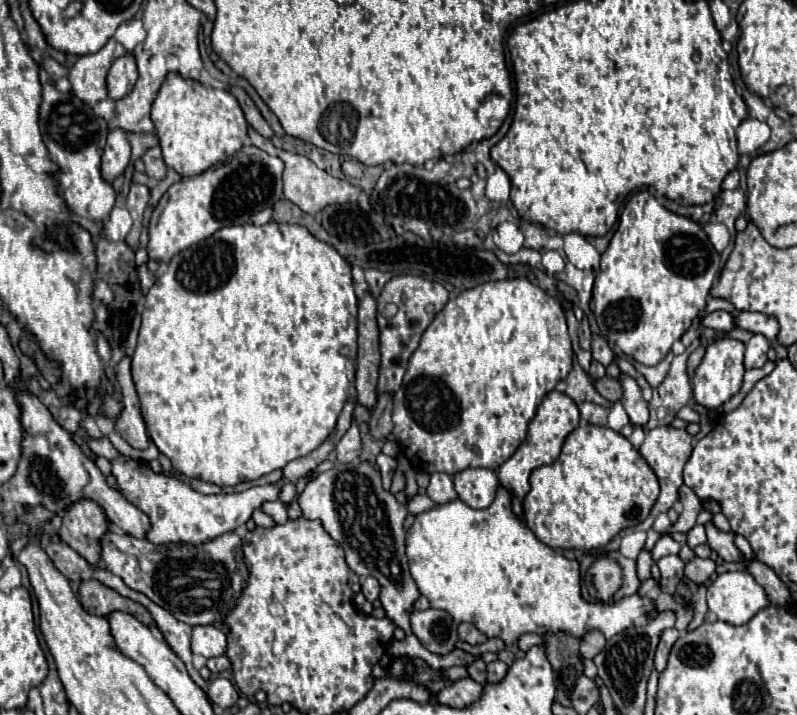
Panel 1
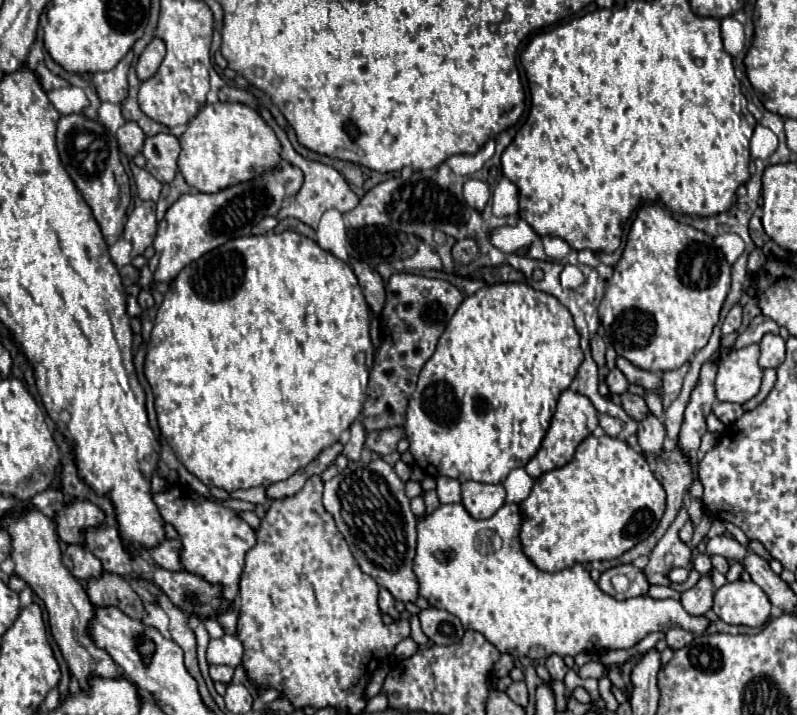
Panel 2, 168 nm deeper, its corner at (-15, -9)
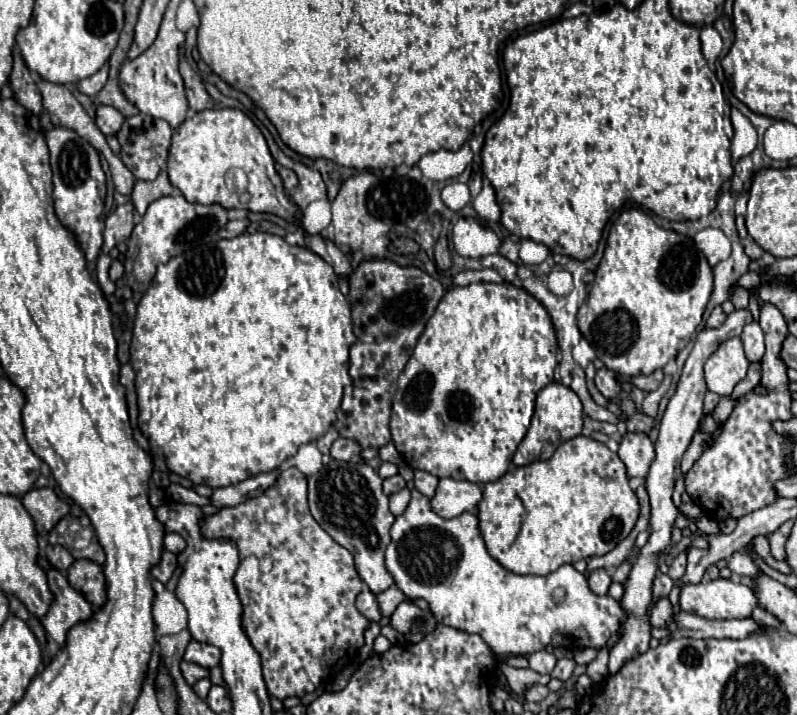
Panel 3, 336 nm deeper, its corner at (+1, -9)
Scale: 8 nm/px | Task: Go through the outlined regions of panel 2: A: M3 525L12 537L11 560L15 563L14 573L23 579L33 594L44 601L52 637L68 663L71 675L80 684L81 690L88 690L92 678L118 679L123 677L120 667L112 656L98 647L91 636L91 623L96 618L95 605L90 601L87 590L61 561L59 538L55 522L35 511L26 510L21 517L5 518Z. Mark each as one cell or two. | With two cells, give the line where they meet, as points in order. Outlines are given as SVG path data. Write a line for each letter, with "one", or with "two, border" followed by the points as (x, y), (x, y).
A: one

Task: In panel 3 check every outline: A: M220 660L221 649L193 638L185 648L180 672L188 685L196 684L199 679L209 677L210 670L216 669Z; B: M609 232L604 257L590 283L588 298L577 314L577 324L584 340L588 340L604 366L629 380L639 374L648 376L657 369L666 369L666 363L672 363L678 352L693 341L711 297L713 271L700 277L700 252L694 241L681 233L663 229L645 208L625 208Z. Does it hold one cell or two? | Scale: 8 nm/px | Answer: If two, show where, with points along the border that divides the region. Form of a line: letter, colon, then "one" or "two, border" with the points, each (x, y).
A: two, border (183, 661), (194, 662), (209, 670)
B: one

